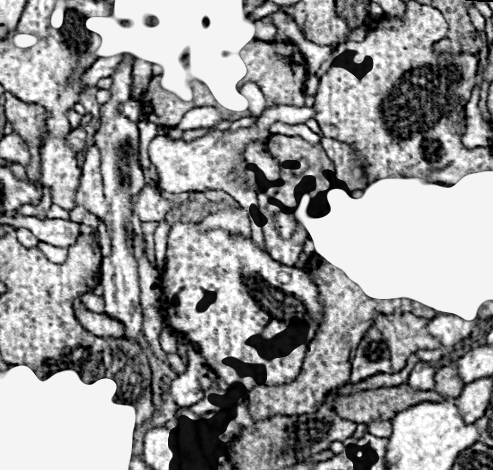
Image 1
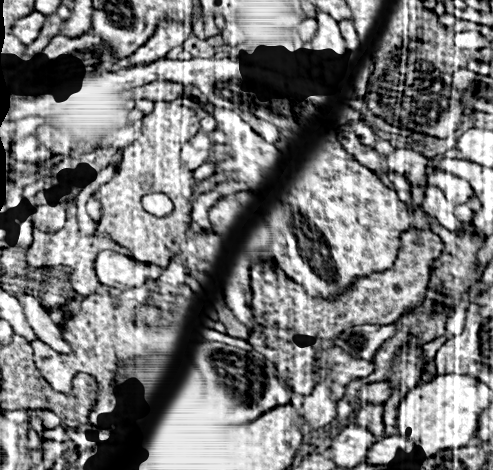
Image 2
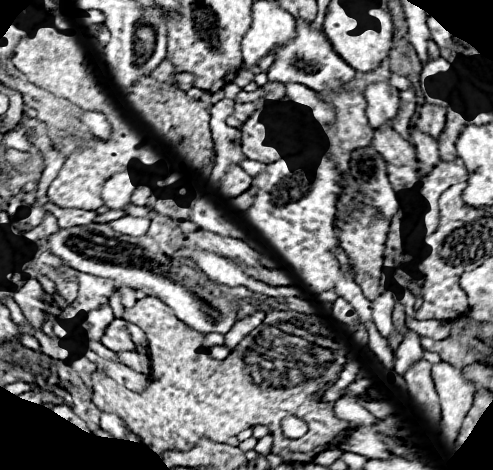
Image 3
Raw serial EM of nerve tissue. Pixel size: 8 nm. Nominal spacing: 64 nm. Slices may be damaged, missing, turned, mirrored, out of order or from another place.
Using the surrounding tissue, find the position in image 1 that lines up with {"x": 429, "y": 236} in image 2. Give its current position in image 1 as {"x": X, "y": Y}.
{"x": 257, "y": 416}

